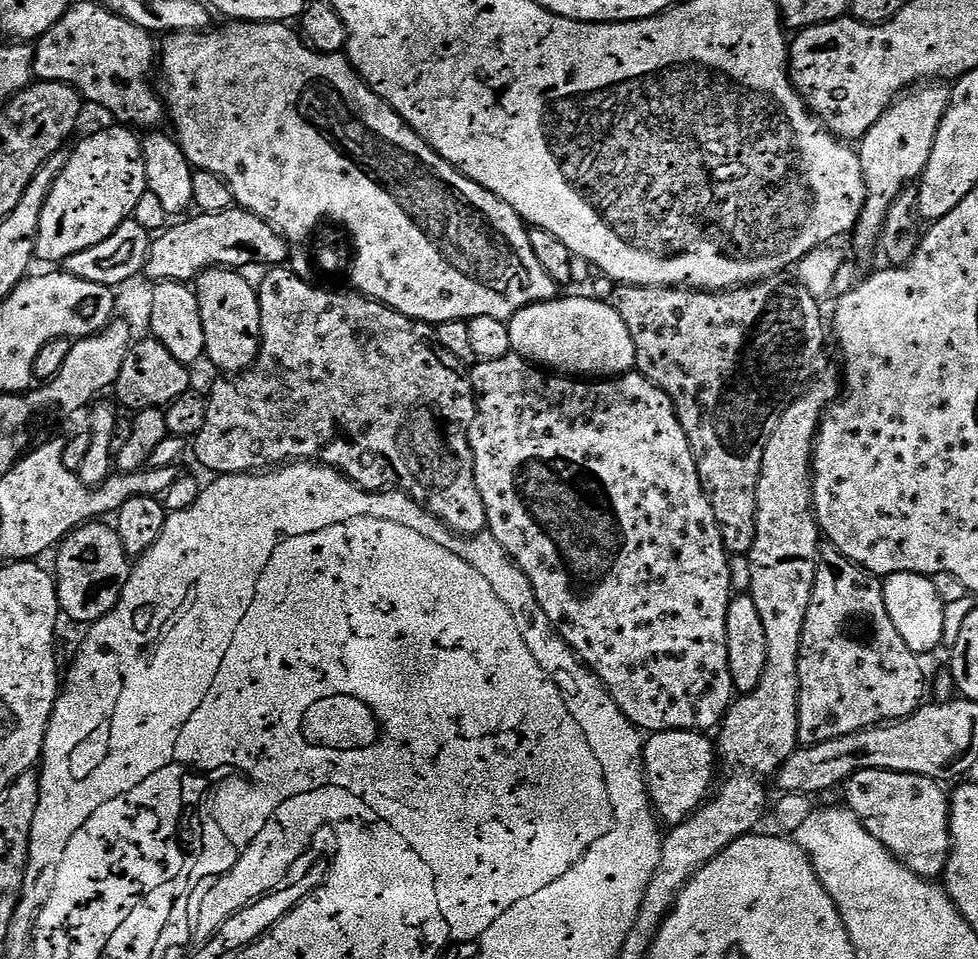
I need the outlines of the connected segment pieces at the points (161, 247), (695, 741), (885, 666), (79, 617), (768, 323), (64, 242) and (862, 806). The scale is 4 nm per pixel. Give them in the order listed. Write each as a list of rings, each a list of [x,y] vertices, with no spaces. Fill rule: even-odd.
[[[233,206],[221,212],[200,212],[195,215],[184,218],[189,220],[181,219],[176,222],[181,224],[173,223],[153,239],[152,249],[143,270],[145,277],[149,276],[152,282],[192,282],[208,268],[248,270],[251,264],[280,266],[287,261],[284,259],[290,251],[288,241],[282,233],[274,230],[274,226],[258,218],[258,214]]]
[[[674,730],[651,733],[644,740],[644,779],[648,782],[648,798],[657,817],[665,825],[681,824],[686,817],[691,816],[709,799],[717,783],[718,748],[708,738],[703,732]]]
[[[831,546],[821,547],[816,562],[816,581],[812,587],[810,606],[806,610],[806,622],[802,626],[802,646],[798,658],[798,678],[800,679],[799,743],[801,745],[819,744],[821,740],[833,740],[851,732],[860,732],[864,728],[875,728],[877,724],[893,720],[905,720],[907,716],[917,712],[926,700],[924,697],[924,672],[920,669],[920,662],[922,662],[921,657],[912,653],[909,646],[906,646],[901,635],[898,634],[897,627],[894,626],[886,612],[881,577],[873,576],[871,572],[861,568],[859,564],[854,563],[850,558],[846,558],[835,548]]]
[[[111,523],[81,524],[75,532],[64,537],[55,556],[56,593],[60,599],[61,613],[65,617],[77,620],[83,626],[91,626],[110,614],[114,606],[118,606],[122,590],[132,573],[132,564]]]
[[[792,278],[760,280],[757,284],[746,284],[742,288],[729,288],[727,292],[706,292],[694,288],[655,288],[654,286],[638,286],[635,288],[632,284],[622,284],[613,287],[610,303],[612,307],[618,310],[622,322],[626,322],[626,330],[630,330],[630,338],[634,338],[635,371],[645,376],[650,382],[657,384],[676,405],[676,413],[680,416],[680,421],[686,430],[688,441],[692,447],[692,457],[698,466],[698,474],[704,487],[704,493],[714,510],[714,518],[718,518],[720,523],[725,546],[733,557],[747,557],[749,550],[754,546],[756,491],[758,490],[758,478],[762,470],[762,454],[766,454],[766,442],[770,442],[770,434],[774,434],[774,426],[778,426],[782,414],[797,395],[798,389],[801,387],[800,379],[807,374],[812,360],[818,359],[820,351],[824,348],[826,320],[825,317],[824,320],[820,317],[821,305],[801,284],[797,284],[795,279]]]
[[[115,127],[104,128],[72,148],[66,170],[58,174],[46,198],[46,206],[42,206],[36,239],[37,261],[45,260],[48,266],[56,266],[70,258],[70,254],[78,254],[78,250],[90,250],[90,246],[106,242],[106,238],[110,238],[110,234],[114,234],[114,230],[118,230],[118,226],[122,226],[122,222],[131,217],[134,206],[138,206],[138,198],[142,198],[142,194],[148,191],[141,137],[131,127]]]
[[[877,768],[858,770],[843,785],[843,803],[910,871],[925,878],[940,878],[952,853],[950,796],[940,788],[928,776]]]

